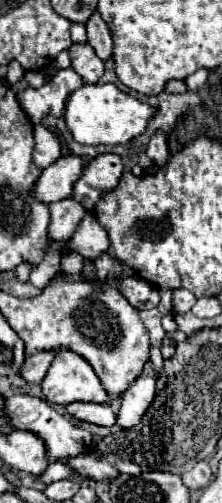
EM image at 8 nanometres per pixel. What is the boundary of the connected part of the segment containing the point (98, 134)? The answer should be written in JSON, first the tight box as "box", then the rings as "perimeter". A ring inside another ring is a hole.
{"box":[65,84,157,144],"perimeter":[[[83,84],[75,90],[65,106],[65,122],[79,144],[125,144],[145,132],[157,108],[121,92],[115,84]]]}

